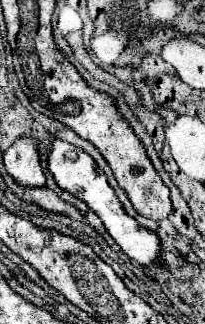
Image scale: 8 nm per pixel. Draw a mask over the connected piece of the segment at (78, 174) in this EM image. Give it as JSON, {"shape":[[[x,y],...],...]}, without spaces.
{"shape":[[[59,138],[53,140],[53,146],[47,154],[47,166],[57,182],[57,186],[69,194],[73,194],[75,198],[83,200],[97,216],[99,220],[103,222],[107,234],[119,244],[119,248],[131,258],[135,260],[137,264],[141,266],[151,266],[155,262],[155,258],[159,258],[161,254],[161,244],[159,244],[159,238],[155,232],[149,232],[147,228],[139,226],[133,218],[129,218],[121,206],[121,202],[117,200],[115,196],[115,190],[109,186],[107,182],[107,176],[103,174],[103,170],[95,164],[95,160],[83,152],[81,148],[69,144],[69,142],[63,142]]]}

